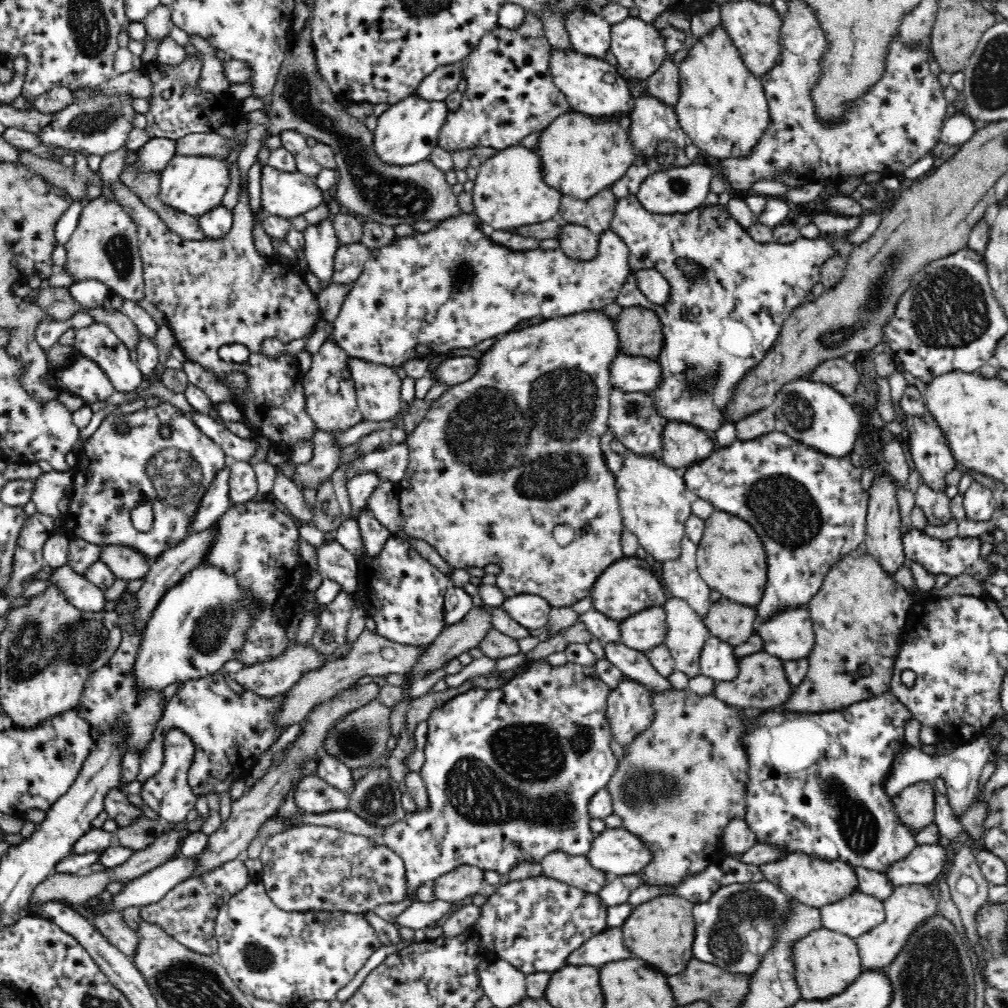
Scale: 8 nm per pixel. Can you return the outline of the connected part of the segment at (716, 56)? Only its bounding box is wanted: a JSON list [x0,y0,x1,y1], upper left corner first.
[673,23,770,161]

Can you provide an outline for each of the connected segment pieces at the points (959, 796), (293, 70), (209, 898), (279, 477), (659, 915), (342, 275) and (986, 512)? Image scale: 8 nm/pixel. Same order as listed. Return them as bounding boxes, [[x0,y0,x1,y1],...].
[[885,731,996,819],[267,19,462,226],[142,860,252,956],[272,467,313,525],[622,894,695,974],[332,242,371,285],[963,481,998,522]]

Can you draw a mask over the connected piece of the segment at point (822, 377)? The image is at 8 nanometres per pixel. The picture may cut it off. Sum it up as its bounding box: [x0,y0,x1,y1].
[809,357,858,399]

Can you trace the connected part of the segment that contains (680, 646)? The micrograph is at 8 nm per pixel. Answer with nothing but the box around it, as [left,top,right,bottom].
[662,597,712,678]

